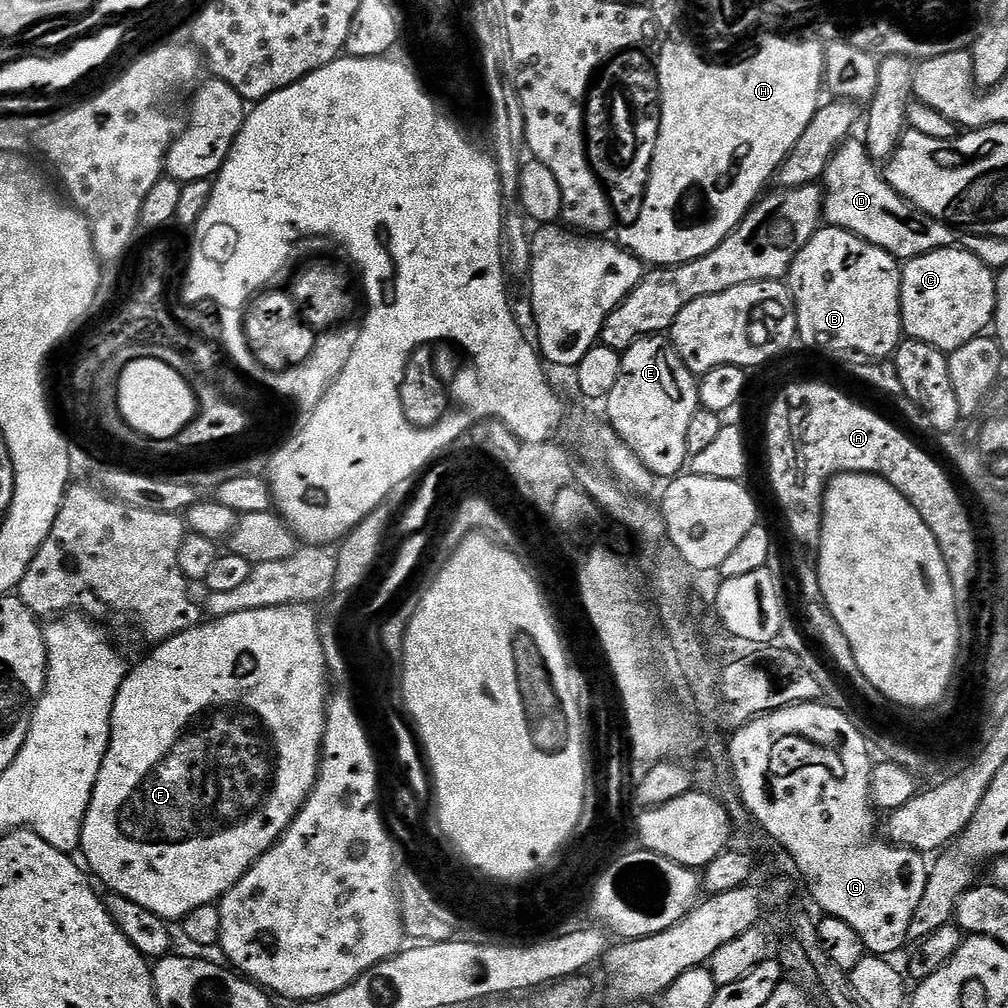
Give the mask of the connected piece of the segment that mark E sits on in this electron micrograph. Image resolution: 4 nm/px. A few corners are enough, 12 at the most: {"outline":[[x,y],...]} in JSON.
{"outline":[[664,334],[623,352],[607,423],[653,477],[690,460],[697,377]]}

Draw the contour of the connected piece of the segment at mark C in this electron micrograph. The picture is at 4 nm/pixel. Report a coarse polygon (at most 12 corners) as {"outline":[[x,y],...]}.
{"outline":[[963,248],[907,261],[905,337],[945,354],[985,335],[993,269]]}

